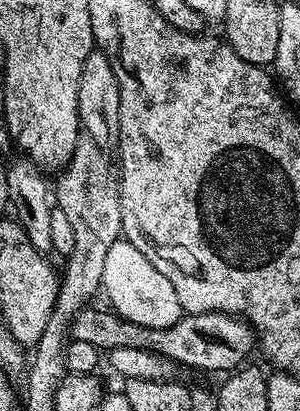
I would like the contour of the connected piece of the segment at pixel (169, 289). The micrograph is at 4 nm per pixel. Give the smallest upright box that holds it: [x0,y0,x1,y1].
[103,237,186,329]

